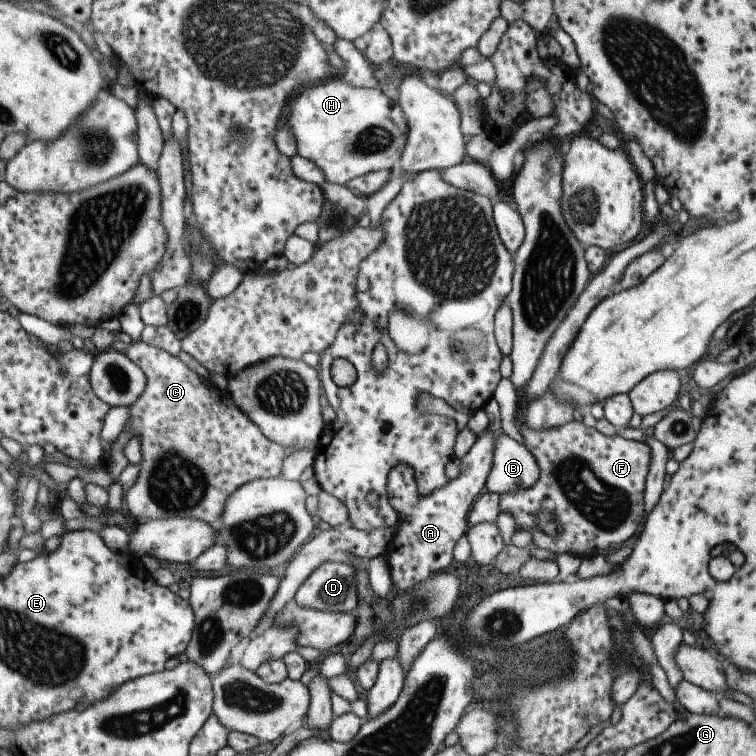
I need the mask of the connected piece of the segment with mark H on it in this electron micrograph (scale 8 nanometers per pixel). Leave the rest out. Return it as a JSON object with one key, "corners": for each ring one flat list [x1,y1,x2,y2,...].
{"corners":[[338,75,309,88,302,88,293,95,282,122,287,124,289,134,295,140,297,155,311,160,323,172,325,181,341,185,368,172,396,169,408,132,404,114,395,99,390,99,377,88,349,86]]}

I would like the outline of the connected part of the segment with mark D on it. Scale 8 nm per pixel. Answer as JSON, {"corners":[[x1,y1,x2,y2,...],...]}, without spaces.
{"corners":[[325,561,297,588,294,605,325,612,354,612,355,569,349,563]]}

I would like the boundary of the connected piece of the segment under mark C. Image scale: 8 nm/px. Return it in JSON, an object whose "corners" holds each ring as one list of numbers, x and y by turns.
{"corners":[[141,339,127,345,123,353,145,374,145,390,129,405,129,418,123,424,131,436,139,436,141,455,139,474,123,498,124,515,139,520,184,517,210,524,221,516,225,498,237,488,253,479,279,476,284,449,261,434,261,430,233,404,225,389,206,382,178,357]]}

